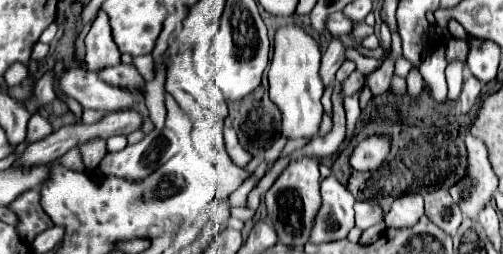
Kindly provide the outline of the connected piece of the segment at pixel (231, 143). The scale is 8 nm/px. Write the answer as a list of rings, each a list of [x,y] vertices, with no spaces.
[[[230,126],[224,128],[224,144],[226,144],[228,156],[232,158],[232,162],[234,162],[236,166],[246,166],[246,164],[248,164],[250,156],[248,156],[248,152],[238,144],[236,132],[234,132]]]

